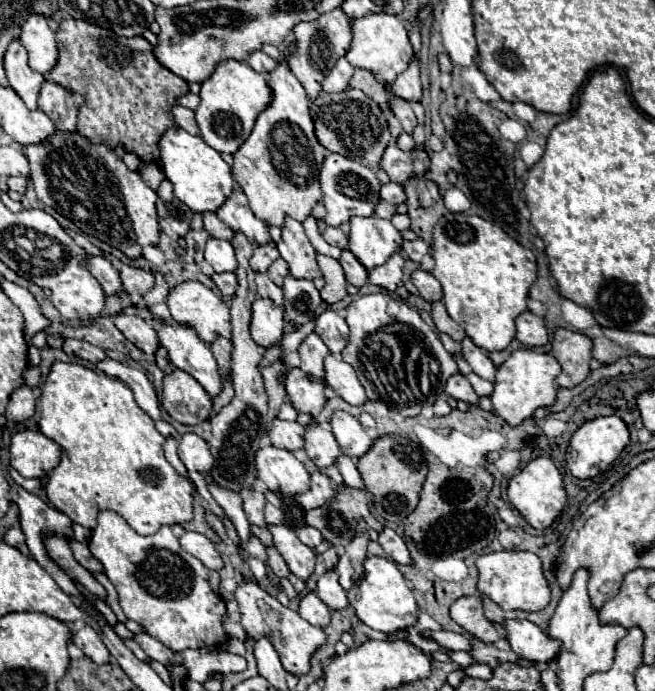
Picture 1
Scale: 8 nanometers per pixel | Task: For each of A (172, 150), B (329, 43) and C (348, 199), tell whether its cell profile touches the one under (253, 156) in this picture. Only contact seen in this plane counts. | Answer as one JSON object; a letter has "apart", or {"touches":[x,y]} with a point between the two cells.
{"A":{"touches":[233,176]},"B":{"touches":[298,80]},"C":{"touches":[318,177]}}

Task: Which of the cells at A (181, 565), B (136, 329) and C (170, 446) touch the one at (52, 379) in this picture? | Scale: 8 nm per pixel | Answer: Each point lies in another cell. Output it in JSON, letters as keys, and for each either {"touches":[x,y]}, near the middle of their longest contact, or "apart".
{"A":{"touches":[126,523]},"B":"apart","C":{"touches":[170,463]}}

